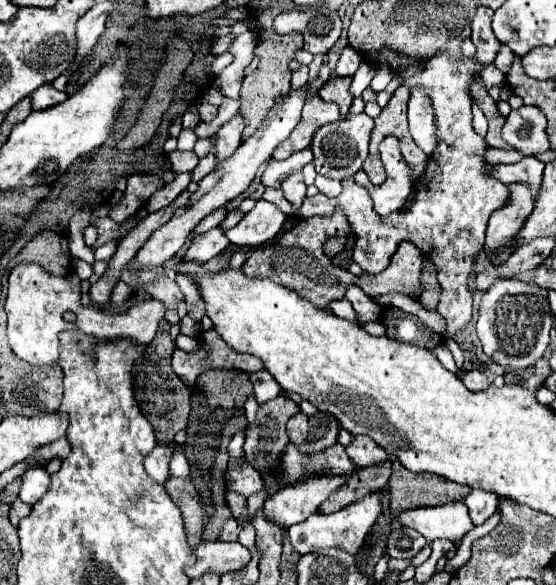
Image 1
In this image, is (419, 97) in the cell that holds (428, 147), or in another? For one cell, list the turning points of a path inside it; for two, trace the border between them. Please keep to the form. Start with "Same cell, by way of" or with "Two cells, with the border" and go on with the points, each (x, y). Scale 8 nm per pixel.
Same cell, by way of (414, 118)

